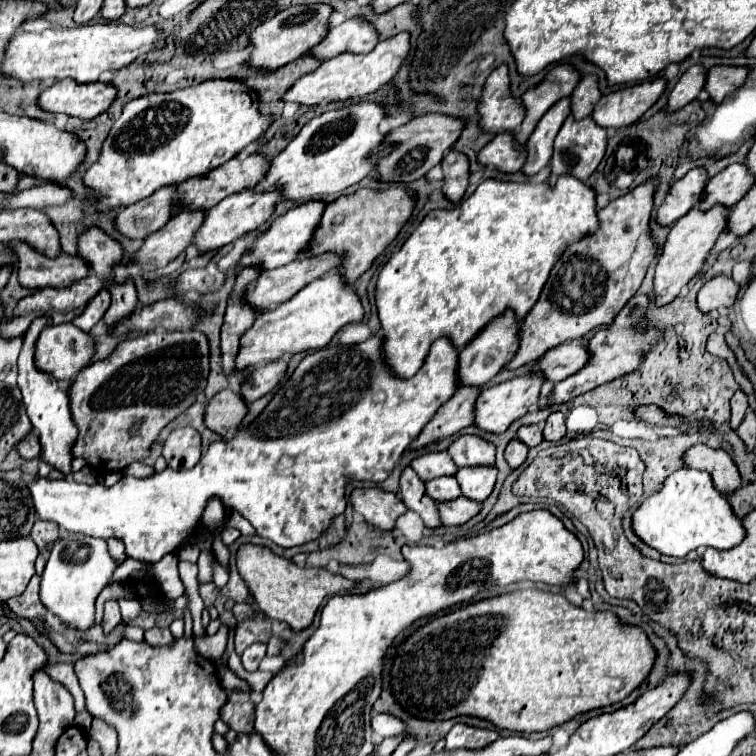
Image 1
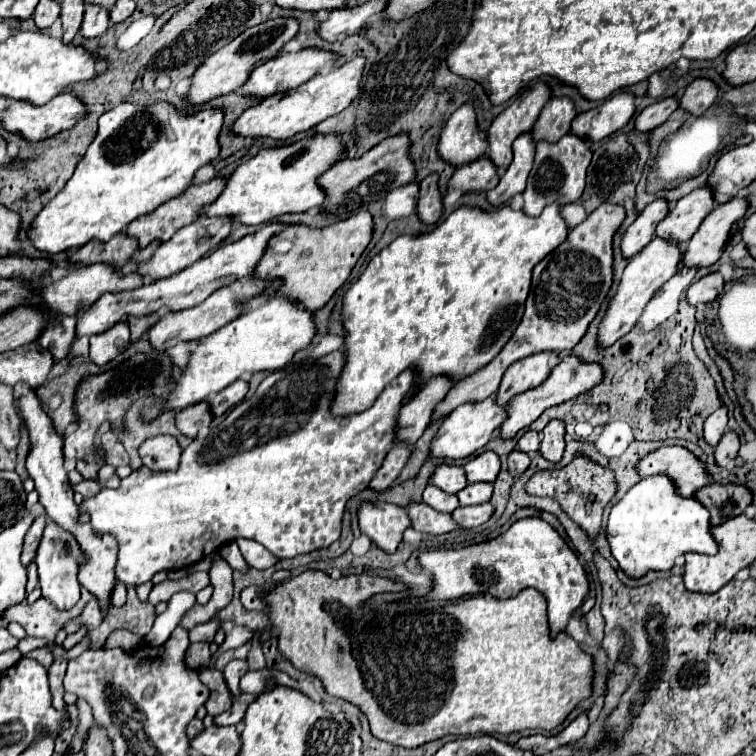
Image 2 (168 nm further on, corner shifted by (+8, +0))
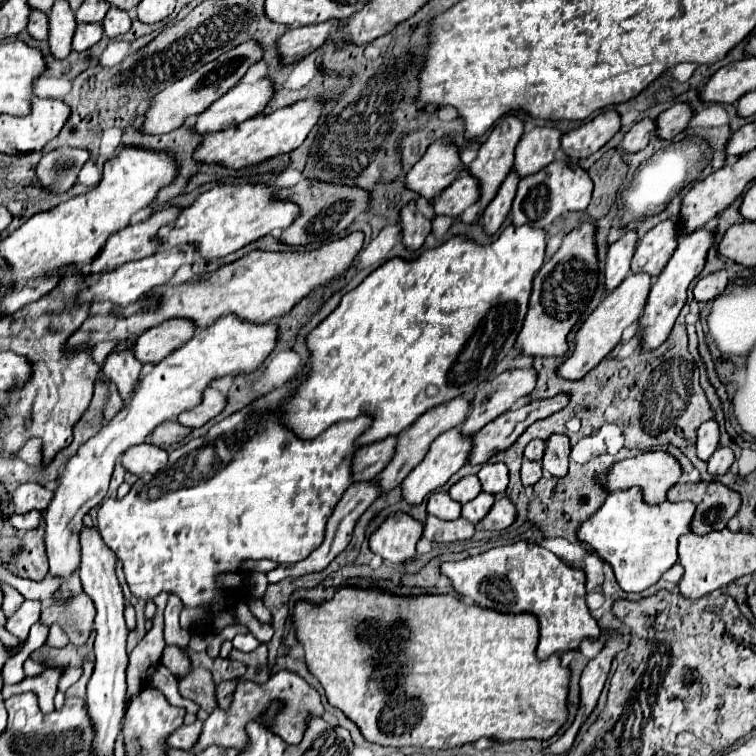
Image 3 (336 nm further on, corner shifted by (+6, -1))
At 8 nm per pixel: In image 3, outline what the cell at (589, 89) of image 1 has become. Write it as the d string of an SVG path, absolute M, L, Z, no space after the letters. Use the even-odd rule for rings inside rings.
M534 127L526 133L514 151L512 171L524 179L550 165L560 155L560 131L554 127Z

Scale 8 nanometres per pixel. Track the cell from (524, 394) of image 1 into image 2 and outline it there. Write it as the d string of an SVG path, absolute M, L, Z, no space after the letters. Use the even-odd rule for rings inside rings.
M488 396L486 400L480 400L480 402L466 402L446 416L436 438L432 440L430 456L436 456L436 458L466 458L470 454L474 454L478 448L482 448L488 440L496 438L500 434L500 426L504 424L506 418L508 418L506 404L498 406L496 396Z

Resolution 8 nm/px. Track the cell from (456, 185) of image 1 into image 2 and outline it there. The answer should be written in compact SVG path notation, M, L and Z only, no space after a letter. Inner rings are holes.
M432 172L420 182L418 216L426 224L436 224L442 216L442 192L438 188L438 172Z

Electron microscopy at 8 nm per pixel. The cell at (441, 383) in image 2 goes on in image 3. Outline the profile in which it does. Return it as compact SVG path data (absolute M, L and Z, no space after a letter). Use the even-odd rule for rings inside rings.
M384 439L382 443L358 449L352 459L352 483L374 479L374 475L390 461L390 451L394 451L394 439Z

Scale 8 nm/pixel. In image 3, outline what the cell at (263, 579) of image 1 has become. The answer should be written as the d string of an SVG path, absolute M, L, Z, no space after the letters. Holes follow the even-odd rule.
M342 587L336 591L332 601L320 603L312 607L310 603L298 603L294 609L294 625L298 641L304 645L306 663L310 673L320 681L326 691L328 703L340 709L350 721L354 721L362 733L362 737L376 745L390 745L390 747L422 747L422 749L454 749L466 743L474 743L480 737L504 741L516 739L550 739L566 721L566 697L568 697L568 677L570 669L560 667L560 657L552 655L546 661L536 657L538 645L538 621L534 615L504 615L496 611L486 611L478 605L468 605L452 595L420 595L420 597L394 597L377 588L354 589Z

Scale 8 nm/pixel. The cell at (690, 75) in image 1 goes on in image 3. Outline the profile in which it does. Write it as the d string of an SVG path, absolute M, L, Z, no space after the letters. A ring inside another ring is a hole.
M642 119L640 123L636 123L626 135L624 135L624 139L622 139L622 145L618 147L620 151L624 151L624 153L638 153L638 151L642 151L648 143L650 143L650 139L656 135L656 131L654 131L654 121L652 119Z

